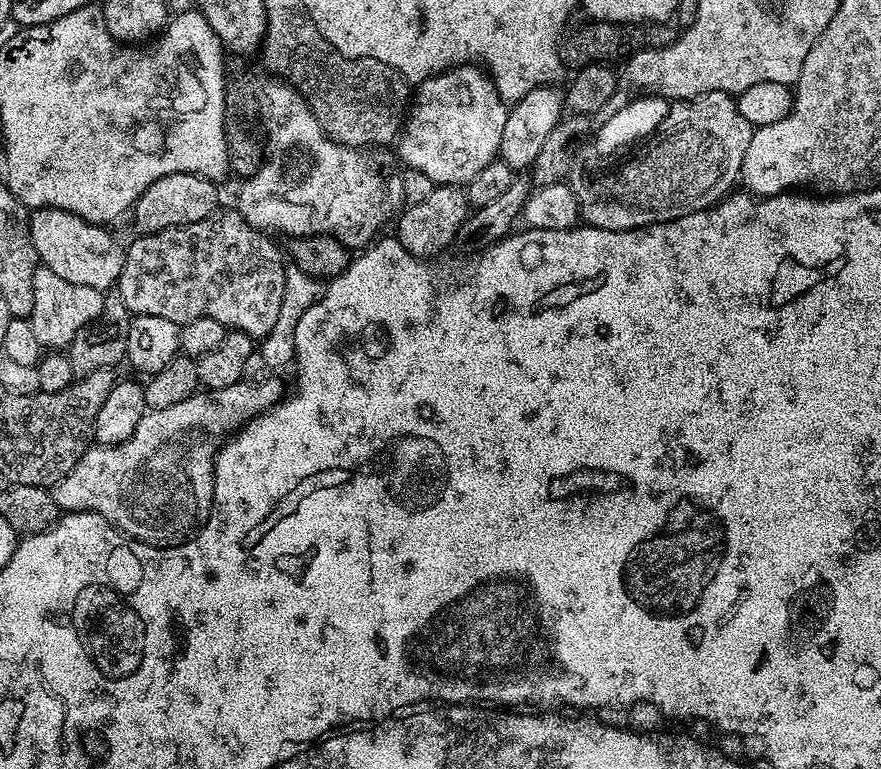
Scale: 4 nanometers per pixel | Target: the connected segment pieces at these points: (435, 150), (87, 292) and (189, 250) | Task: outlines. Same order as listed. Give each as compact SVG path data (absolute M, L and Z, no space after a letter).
M453 66L448 69L447 72L440 72L436 76L429 76L428 79L421 82L421 84L415 85L414 88L414 95L411 97L410 100L410 107L406 113L407 119L405 119L402 125L402 131L398 137L398 145L400 144L400 156L405 161L403 162L407 167L413 168L414 170L420 170L422 174L426 174L426 178L430 178L432 180L433 185L455 185L455 186L464 186L467 185L469 180L472 180L476 177L484 167L490 163L491 160L497 159L500 154L500 143L502 142L502 129L506 127L506 118L508 117L508 110L509 105L501 99L500 95L498 94L496 87L492 85L492 77L488 75L487 71L481 70L479 67L476 66Z
M40 266L34 274L34 306L31 321L34 334L45 350L64 350L83 328L100 319L105 293L90 286L74 286L58 278L50 269Z
M239 215L219 216L181 228L167 228L149 236L137 235L136 241L127 245L118 294L129 313L170 318L170 322L179 325L209 316L214 322L222 322L225 329L244 332L253 338L263 338L274 330L282 308L286 261L280 257L271 235L251 228Z

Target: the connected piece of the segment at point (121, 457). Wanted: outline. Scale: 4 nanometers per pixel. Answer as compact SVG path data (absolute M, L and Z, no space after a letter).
M264 380L261 384L248 383L241 382L204 394L208 396L197 394L186 398L186 402L178 402L178 406L166 406L166 410L145 411L142 422L138 422L134 434L130 434L126 442L89 447L74 470L70 470L70 474L66 474L66 478L62 478L62 482L51 489L54 502L65 513L86 511L98 514L125 536L141 540L144 544L174 548L185 543L208 519L208 511L212 508L216 453L220 451L226 438L285 399L286 391L284 392L284 384L280 380Z

